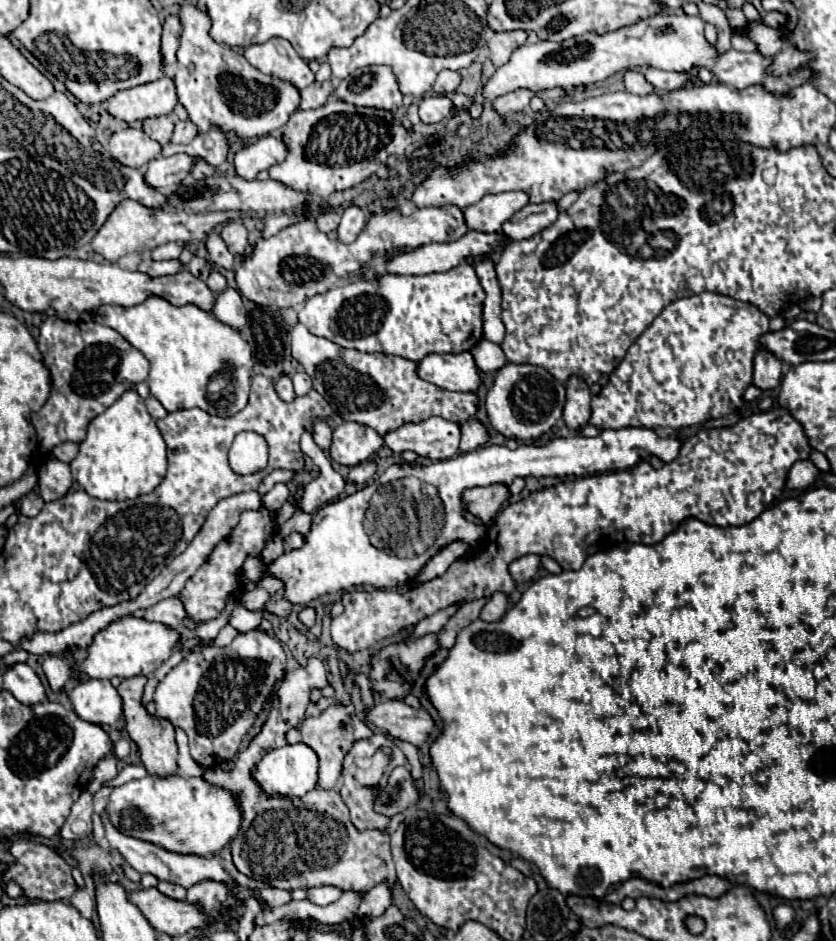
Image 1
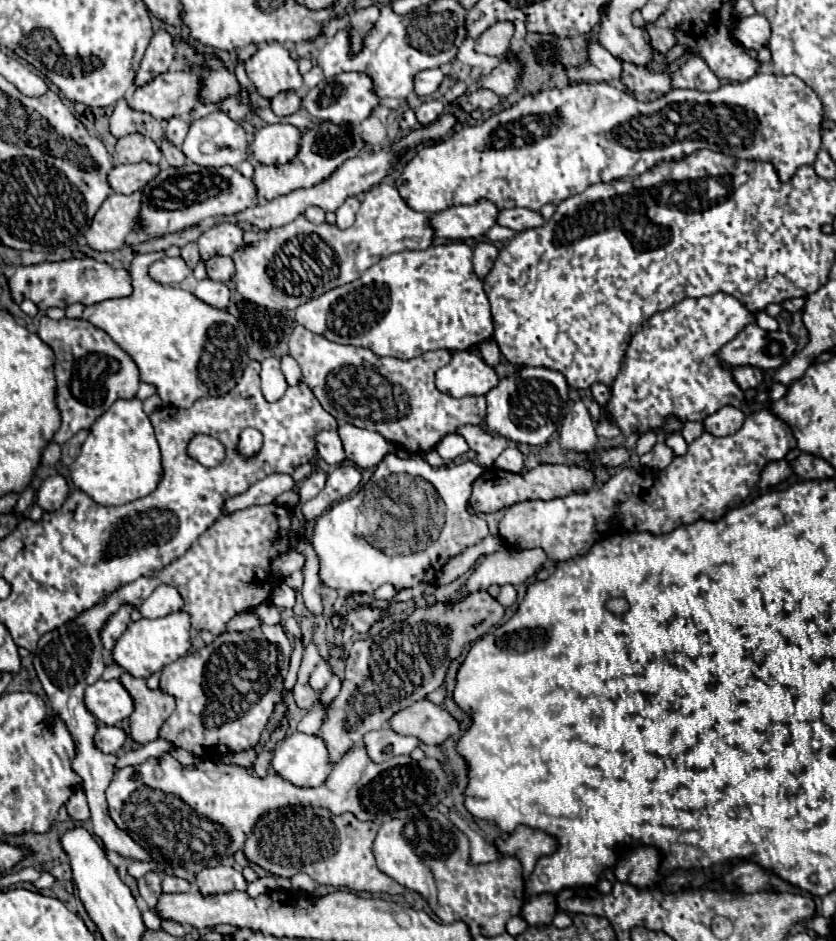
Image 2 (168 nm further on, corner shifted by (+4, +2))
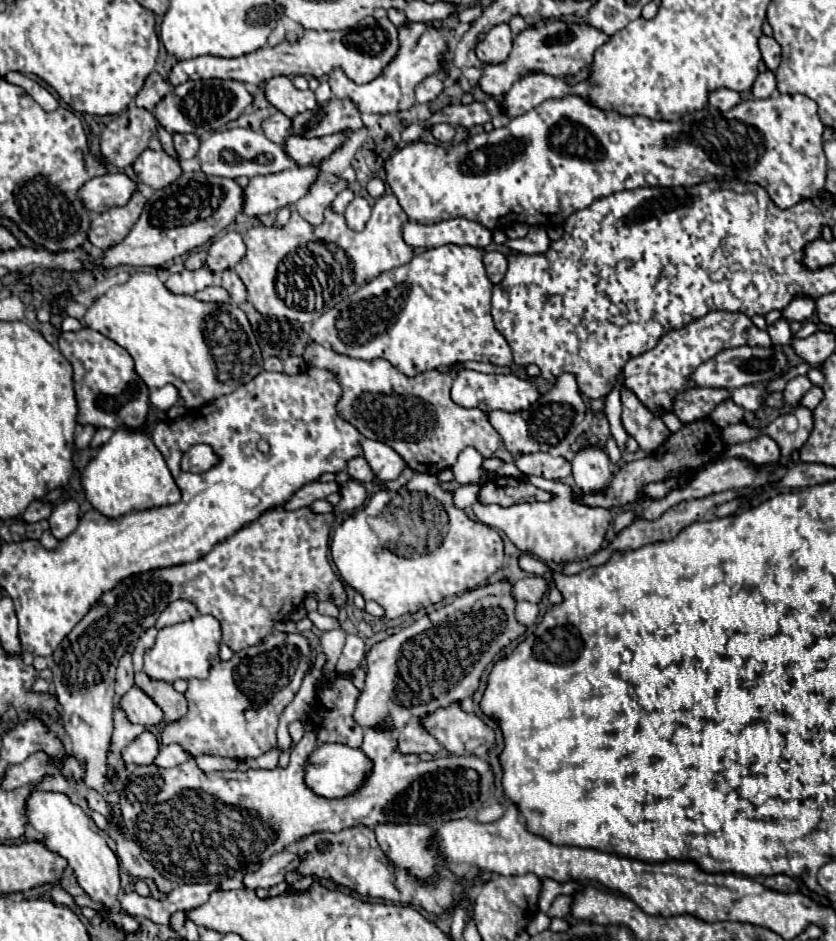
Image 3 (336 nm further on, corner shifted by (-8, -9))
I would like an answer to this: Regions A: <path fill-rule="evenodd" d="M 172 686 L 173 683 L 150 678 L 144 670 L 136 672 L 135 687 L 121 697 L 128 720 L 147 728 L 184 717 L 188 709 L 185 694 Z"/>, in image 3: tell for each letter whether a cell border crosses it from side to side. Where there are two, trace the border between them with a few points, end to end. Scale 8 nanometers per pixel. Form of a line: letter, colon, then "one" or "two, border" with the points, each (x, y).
A: two, border (135, 686), (141, 688), (158, 705), (164, 713), (163, 721)

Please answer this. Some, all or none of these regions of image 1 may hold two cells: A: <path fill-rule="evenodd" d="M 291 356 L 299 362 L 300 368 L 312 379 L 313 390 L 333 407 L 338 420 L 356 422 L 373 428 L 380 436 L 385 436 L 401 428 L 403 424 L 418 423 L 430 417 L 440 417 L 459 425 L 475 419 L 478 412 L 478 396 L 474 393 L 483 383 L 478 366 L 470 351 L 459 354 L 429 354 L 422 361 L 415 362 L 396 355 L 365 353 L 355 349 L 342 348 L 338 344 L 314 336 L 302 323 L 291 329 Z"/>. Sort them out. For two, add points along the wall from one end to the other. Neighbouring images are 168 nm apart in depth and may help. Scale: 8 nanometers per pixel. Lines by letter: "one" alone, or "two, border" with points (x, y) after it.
A: two, border (419, 362), (417, 373), (423, 379), (444, 389), (473, 392)

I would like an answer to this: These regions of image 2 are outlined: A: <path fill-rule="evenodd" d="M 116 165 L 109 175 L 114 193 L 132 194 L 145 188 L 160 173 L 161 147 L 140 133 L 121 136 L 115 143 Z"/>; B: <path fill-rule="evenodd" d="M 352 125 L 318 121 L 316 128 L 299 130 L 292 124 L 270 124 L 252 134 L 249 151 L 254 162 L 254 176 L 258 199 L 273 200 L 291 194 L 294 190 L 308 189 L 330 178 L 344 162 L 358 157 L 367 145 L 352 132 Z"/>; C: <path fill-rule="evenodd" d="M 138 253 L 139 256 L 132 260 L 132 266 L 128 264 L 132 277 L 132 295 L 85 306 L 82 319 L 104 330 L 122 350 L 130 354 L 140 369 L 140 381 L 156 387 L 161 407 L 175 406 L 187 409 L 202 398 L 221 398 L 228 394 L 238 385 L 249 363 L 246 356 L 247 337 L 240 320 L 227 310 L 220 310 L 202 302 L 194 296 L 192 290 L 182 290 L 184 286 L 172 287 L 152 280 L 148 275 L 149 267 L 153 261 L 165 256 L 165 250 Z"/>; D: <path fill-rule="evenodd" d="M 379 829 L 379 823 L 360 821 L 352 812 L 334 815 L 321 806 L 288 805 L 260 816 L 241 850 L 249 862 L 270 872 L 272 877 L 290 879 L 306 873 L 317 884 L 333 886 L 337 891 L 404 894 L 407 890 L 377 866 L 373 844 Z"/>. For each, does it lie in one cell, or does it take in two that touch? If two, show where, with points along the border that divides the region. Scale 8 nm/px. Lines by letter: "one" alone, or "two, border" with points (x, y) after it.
A: two, border (116, 164), (132, 163), (142, 159), (159, 164)
B: two, border (301, 131), (297, 151), (289, 160), (279, 164), (254, 163)
C: one
D: one

